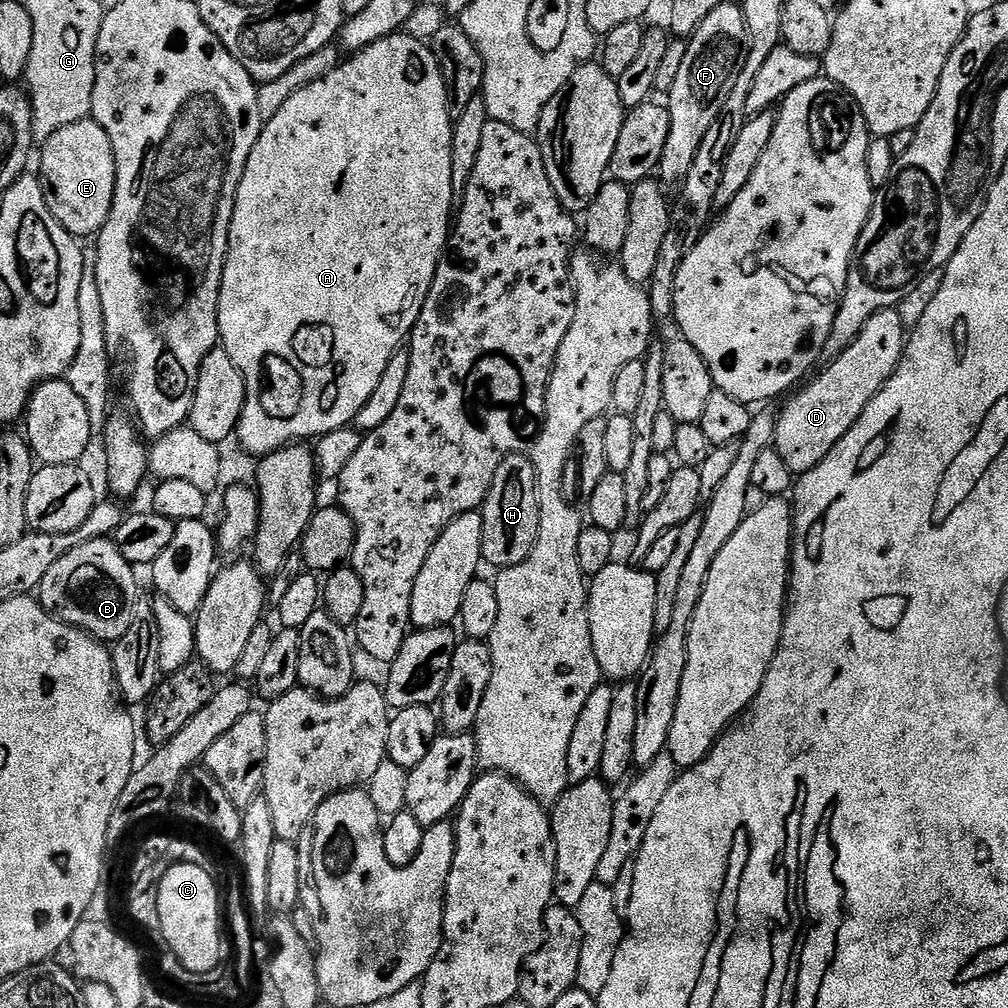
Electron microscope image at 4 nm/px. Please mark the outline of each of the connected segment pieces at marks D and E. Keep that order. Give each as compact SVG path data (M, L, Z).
M882 308L864 323L852 345L839 358L824 366L828 368L821 367L799 391L792 394L797 396L787 397L788 405L779 409L776 418L774 447L793 474L814 470L814 466L818 466L818 462L822 462L822 458L842 442L854 422L862 418L862 410L870 406L870 398L874 398L894 374L904 356L905 343L906 326L899 311Z
M91 118L62 126L49 140L43 141L39 175L45 187L44 197L50 214L72 236L95 237L102 230L114 202L116 163L110 138Z

